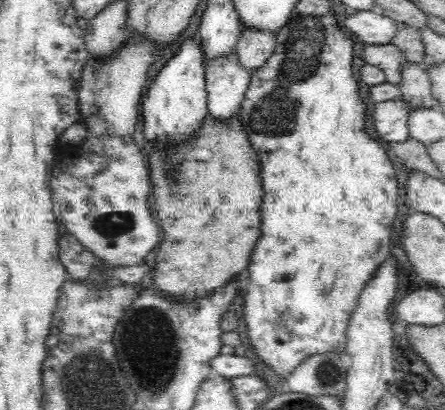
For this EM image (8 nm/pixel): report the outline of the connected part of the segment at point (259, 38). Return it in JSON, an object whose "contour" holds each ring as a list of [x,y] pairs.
{"contour":[[[242,29],[235,51],[236,64],[248,73],[264,66],[267,58],[271,55],[274,39],[274,36]]]}

